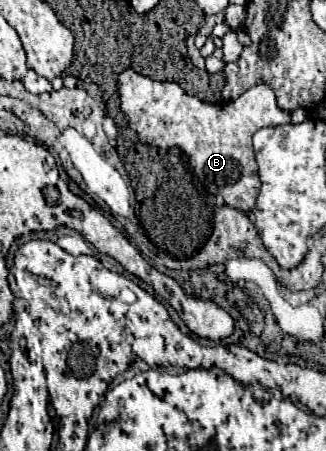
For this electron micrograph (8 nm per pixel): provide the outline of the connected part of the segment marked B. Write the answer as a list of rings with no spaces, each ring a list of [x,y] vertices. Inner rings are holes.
[[[133,69],[123,71],[117,79],[117,85],[119,85],[119,95],[121,95],[121,111],[127,115],[129,127],[133,131],[137,131],[137,135],[143,143],[163,147],[163,149],[179,147],[189,157],[189,163],[191,163],[197,179],[207,187],[209,193],[221,195],[225,199],[225,205],[231,205],[245,213],[249,213],[253,209],[261,183],[259,183],[259,175],[257,175],[257,163],[255,163],[255,155],[253,155],[251,137],[255,131],[263,129],[263,127],[277,127],[277,125],[291,121],[291,113],[277,105],[277,97],[267,83],[261,81],[255,87],[249,87],[247,91],[243,91],[241,97],[223,101],[217,105],[185,95],[185,91],[177,83],[169,83],[169,81],[159,83],[149,77],[137,75]]]

